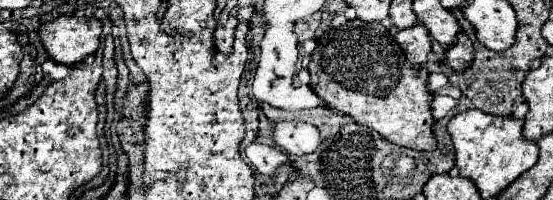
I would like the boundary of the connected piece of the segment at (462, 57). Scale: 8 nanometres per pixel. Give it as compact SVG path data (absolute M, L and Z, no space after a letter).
M460 33L456 43L446 51L446 57L444 57L444 63L450 65L454 71L464 71L472 65L474 61L474 47L472 47L472 41L466 33Z

